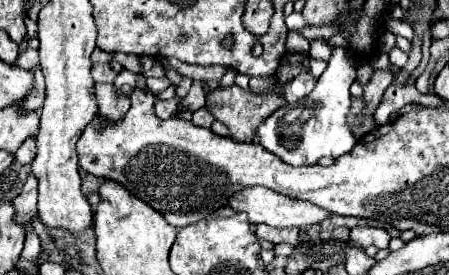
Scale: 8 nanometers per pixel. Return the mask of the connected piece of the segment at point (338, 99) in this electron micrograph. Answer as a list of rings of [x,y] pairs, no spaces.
[[[331,46],[331,58],[315,90],[297,104],[287,104],[275,110],[257,128],[259,144],[291,166],[317,164],[317,160],[323,156],[339,158],[351,152],[351,148],[357,144],[355,136],[347,128],[347,112],[351,108],[349,86],[353,84],[353,80],[355,80],[355,60],[351,52],[341,46]]]

